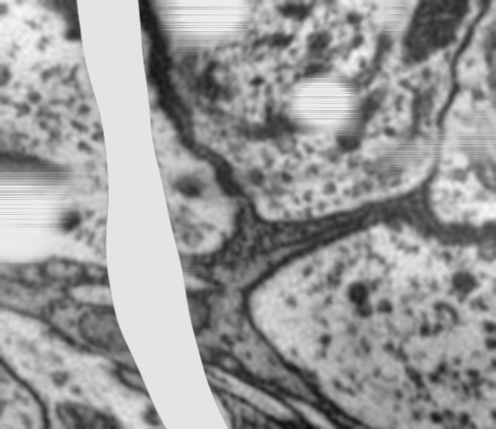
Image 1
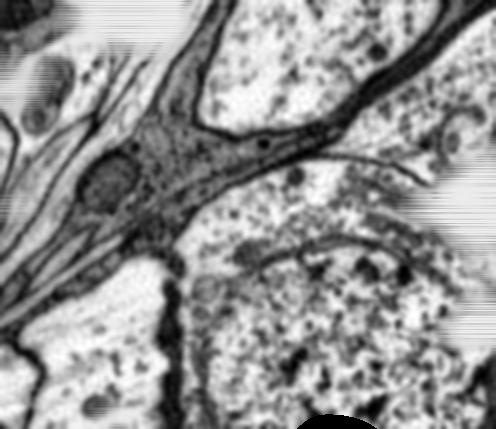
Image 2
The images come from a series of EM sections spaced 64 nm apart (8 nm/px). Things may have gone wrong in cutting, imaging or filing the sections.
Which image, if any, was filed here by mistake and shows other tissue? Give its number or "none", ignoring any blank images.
none

